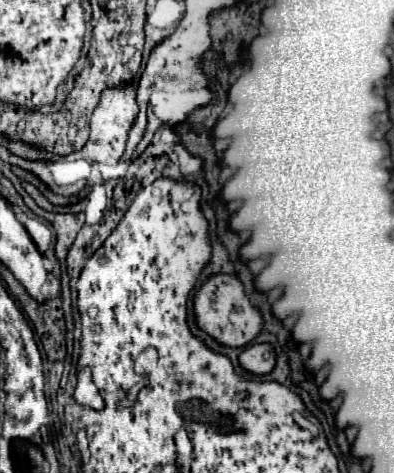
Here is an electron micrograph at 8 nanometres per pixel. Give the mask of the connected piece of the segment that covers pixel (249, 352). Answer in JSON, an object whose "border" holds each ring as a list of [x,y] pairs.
{"border":[[[253,344],[239,354],[239,364],[255,376],[263,376],[275,366],[275,352],[269,344]]]}

